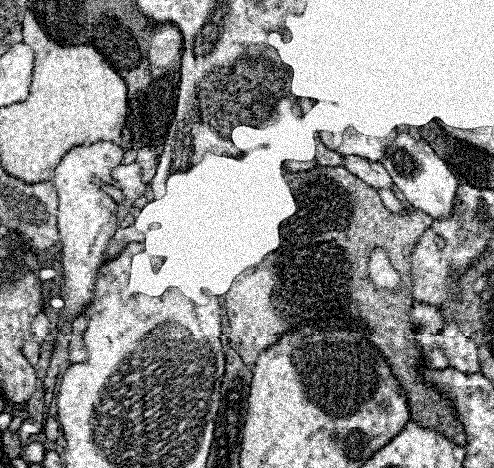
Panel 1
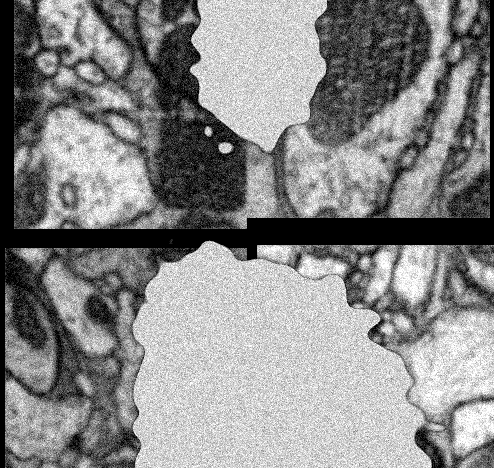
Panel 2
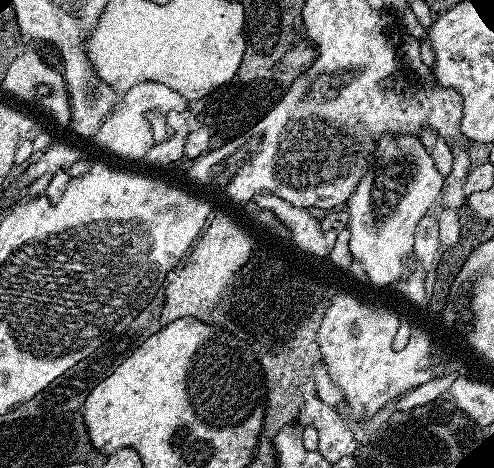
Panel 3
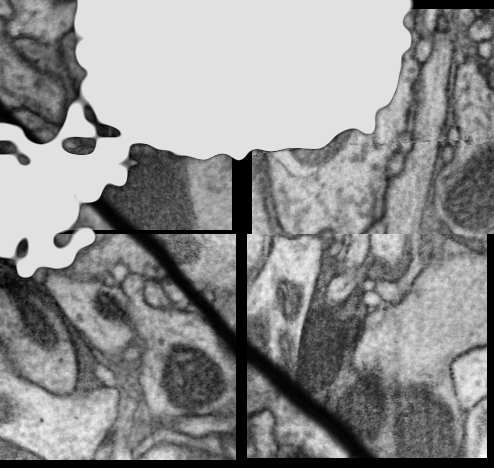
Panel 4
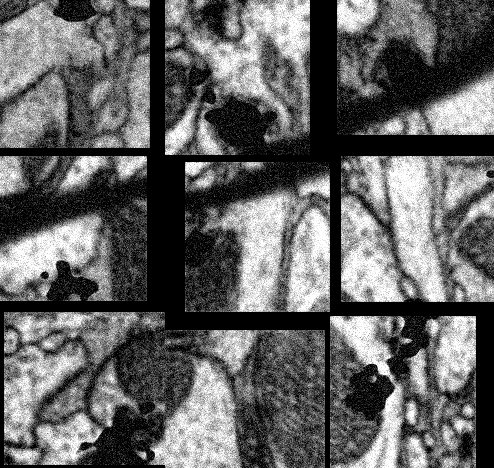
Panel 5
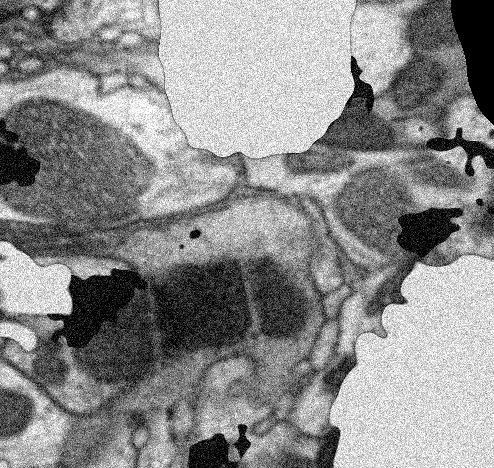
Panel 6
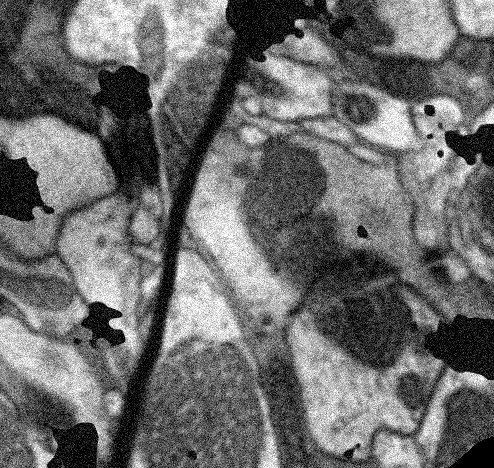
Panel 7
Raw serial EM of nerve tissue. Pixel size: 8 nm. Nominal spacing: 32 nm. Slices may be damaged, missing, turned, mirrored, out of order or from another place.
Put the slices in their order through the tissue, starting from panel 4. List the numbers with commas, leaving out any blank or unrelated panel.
4, 2, 5, 3, 6, 1, 7

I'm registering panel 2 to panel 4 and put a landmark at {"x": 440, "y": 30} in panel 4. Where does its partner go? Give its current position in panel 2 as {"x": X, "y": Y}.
{"x": 473, "y": 36}

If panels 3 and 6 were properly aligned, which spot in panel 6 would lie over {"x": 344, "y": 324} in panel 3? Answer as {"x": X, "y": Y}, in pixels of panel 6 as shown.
{"x": 232, "y": 377}

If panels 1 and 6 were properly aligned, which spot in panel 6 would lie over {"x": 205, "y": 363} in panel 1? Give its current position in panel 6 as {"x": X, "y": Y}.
{"x": 113, "y": 208}

